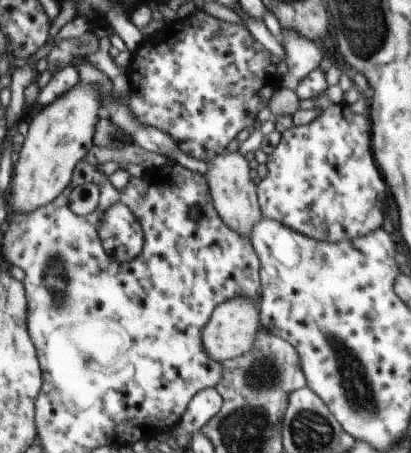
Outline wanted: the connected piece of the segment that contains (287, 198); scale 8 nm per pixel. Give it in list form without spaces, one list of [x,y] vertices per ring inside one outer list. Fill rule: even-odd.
[[[330,105],[311,122],[291,126],[280,134],[276,149],[266,156],[266,176],[257,184],[263,218],[273,219],[315,241],[328,243],[365,236],[383,222],[383,200],[387,188],[375,166],[369,122],[344,105]]]

